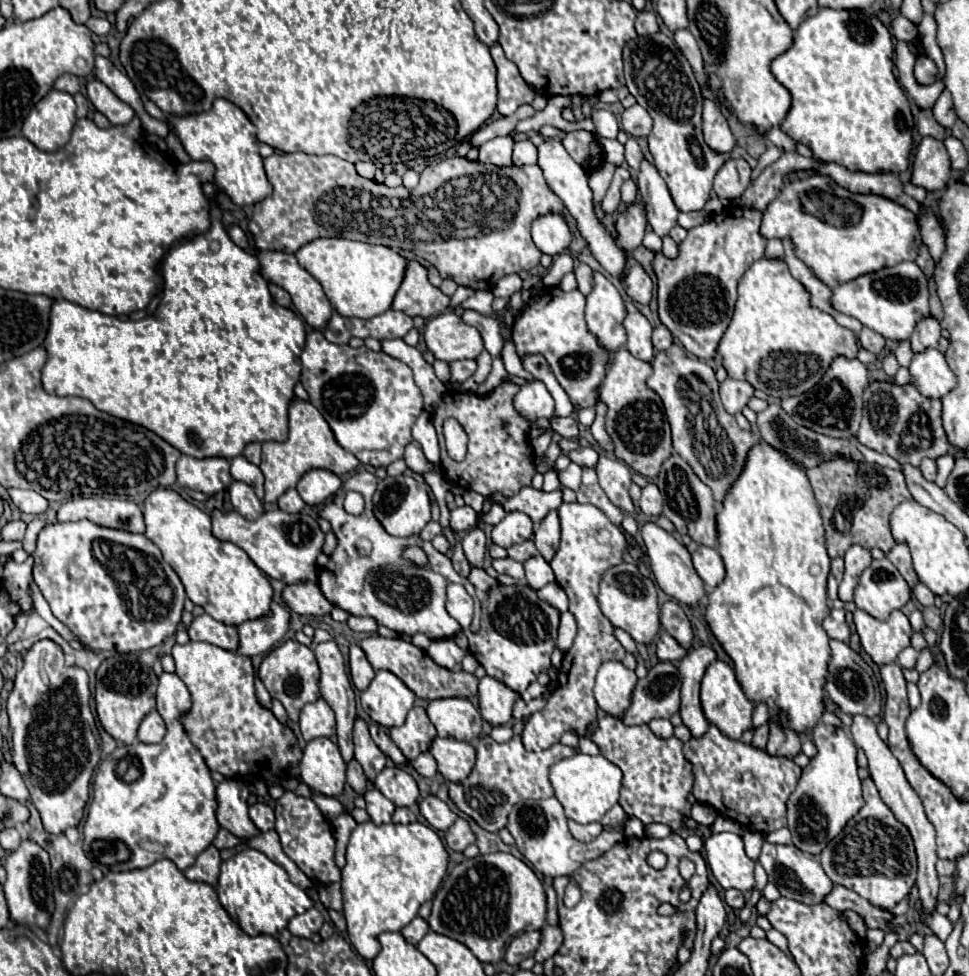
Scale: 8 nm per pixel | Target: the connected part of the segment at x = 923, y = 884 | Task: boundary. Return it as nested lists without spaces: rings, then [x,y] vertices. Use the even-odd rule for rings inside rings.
[[[854,714],[852,716],[852,726],[850,726],[854,744],[864,750],[866,758],[868,758],[868,770],[870,776],[880,792],[880,798],[886,802],[886,806],[894,812],[894,816],[898,818],[898,822],[902,822],[908,830],[910,836],[914,840],[914,848],[916,848],[916,856],[918,856],[918,878],[916,878],[916,886],[920,890],[920,900],[922,900],[922,908],[924,910],[934,910],[936,904],[936,894],[938,894],[938,876],[936,876],[936,840],[934,840],[934,826],[928,822],[924,810],[922,810],[922,802],[918,798],[918,794],[912,790],[912,786],[908,784],[904,770],[900,766],[900,762],[896,760],[896,756],[890,752],[890,748],[880,740],[878,732],[876,732],[876,724],[862,714]]]

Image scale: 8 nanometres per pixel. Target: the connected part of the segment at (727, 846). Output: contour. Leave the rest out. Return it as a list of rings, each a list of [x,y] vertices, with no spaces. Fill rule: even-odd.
[[[712,834],[704,842],[708,866],[716,882],[728,890],[736,888],[748,892],[754,888],[754,862],[744,852],[744,842],[738,834]]]

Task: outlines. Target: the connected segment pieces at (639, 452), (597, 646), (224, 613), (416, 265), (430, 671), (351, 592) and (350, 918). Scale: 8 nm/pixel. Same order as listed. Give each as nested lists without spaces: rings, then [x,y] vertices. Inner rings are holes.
[[[624,346],[614,356],[614,364],[606,372],[600,388],[600,398],[608,406],[606,432],[614,440],[616,458],[624,460],[638,474],[656,478],[662,462],[672,454],[670,424],[664,414],[658,394],[646,388],[646,378],[652,374],[652,366],[640,358],[634,358]]]
[[[562,504],[558,508],[558,516],[562,524],[562,540],[550,566],[554,570],[556,582],[568,594],[570,612],[576,616],[578,622],[578,634],[574,638],[572,648],[564,654],[562,668],[558,670],[558,688],[548,698],[546,706],[540,712],[532,714],[524,726],[522,742],[526,750],[534,752],[554,746],[560,740],[560,736],[570,728],[578,730],[578,734],[586,734],[588,726],[596,720],[598,710],[598,704],[592,694],[598,666],[604,660],[624,660],[626,654],[622,644],[614,638],[614,628],[610,620],[598,608],[596,596],[602,574],[610,566],[622,562],[622,552],[626,550],[628,540],[624,532],[618,526],[614,526],[600,508],[592,504]]]
[[[160,488],[144,502],[144,522],[146,536],[160,548],[164,560],[180,576],[186,596],[196,606],[202,606],[214,620],[228,626],[240,626],[242,622],[270,614],[274,596],[272,584],[242,548],[212,536],[210,516],[206,512],[186,502],[178,492]]]
[[[408,260],[404,280],[394,296],[392,308],[406,314],[434,318],[448,310],[450,298],[432,286],[428,280],[428,270],[418,260]]]
[[[378,634],[368,636],[360,642],[360,648],[364,650],[368,662],[372,664],[374,670],[388,670],[396,674],[418,698],[424,700],[434,700],[434,698],[448,698],[448,696],[458,696],[458,698],[470,698],[478,690],[478,678],[474,674],[468,674],[464,670],[452,672],[448,668],[438,666],[424,650],[416,648],[414,644],[402,640],[402,638],[382,638]]]
[[[360,470],[360,472],[352,474],[342,484],[342,488],[334,494],[334,498],[324,502],[324,506],[320,508],[320,512],[318,512],[320,518],[324,518],[332,524],[332,532],[336,534],[336,540],[338,540],[338,546],[330,554],[328,564],[318,574],[318,586],[320,586],[322,594],[334,606],[346,610],[352,616],[372,616],[378,620],[378,624],[382,624],[398,634],[414,636],[416,632],[420,632],[420,634],[426,634],[430,640],[436,640],[436,638],[452,638],[456,632],[460,632],[460,624],[444,608],[446,586],[450,582],[460,582],[468,590],[468,594],[474,598],[476,612],[474,612],[472,632],[478,632],[480,600],[476,596],[474,586],[452,568],[448,556],[440,554],[430,542],[422,540],[420,536],[410,536],[410,538],[390,536],[374,516],[374,506],[372,506],[374,492],[376,492],[376,476],[368,470]],[[348,490],[356,490],[364,496],[366,510],[362,516],[352,516],[342,508],[342,502],[344,502],[344,496]],[[364,542],[368,544],[366,548],[362,546]],[[400,544],[422,546],[422,550],[428,554],[428,564],[426,566],[390,564],[390,562],[398,562],[398,554],[402,552]],[[410,566],[412,566],[412,576],[410,576]]]
[[[358,824],[346,846],[346,866],[342,868],[344,916],[350,944],[364,960],[374,960],[380,952],[376,936],[380,932],[400,932],[416,916],[418,908],[432,900],[448,868],[448,854],[440,836],[426,824]]]

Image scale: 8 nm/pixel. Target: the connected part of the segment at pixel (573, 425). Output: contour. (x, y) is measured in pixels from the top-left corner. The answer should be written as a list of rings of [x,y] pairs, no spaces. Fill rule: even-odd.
[[[556,417],[550,419],[550,426],[554,432],[562,437],[570,439],[579,435],[576,421],[572,417]]]

